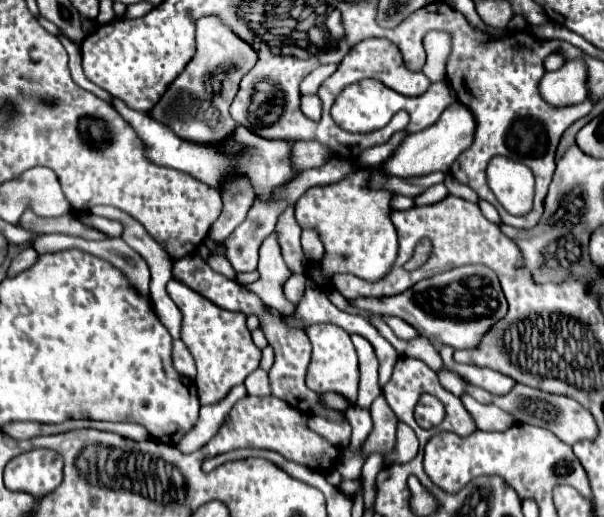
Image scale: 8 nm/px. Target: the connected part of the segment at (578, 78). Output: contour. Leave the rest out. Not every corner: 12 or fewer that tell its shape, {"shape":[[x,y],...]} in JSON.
{"shape":[[584,61],[546,71],[540,93],[554,107],[588,97]]}

